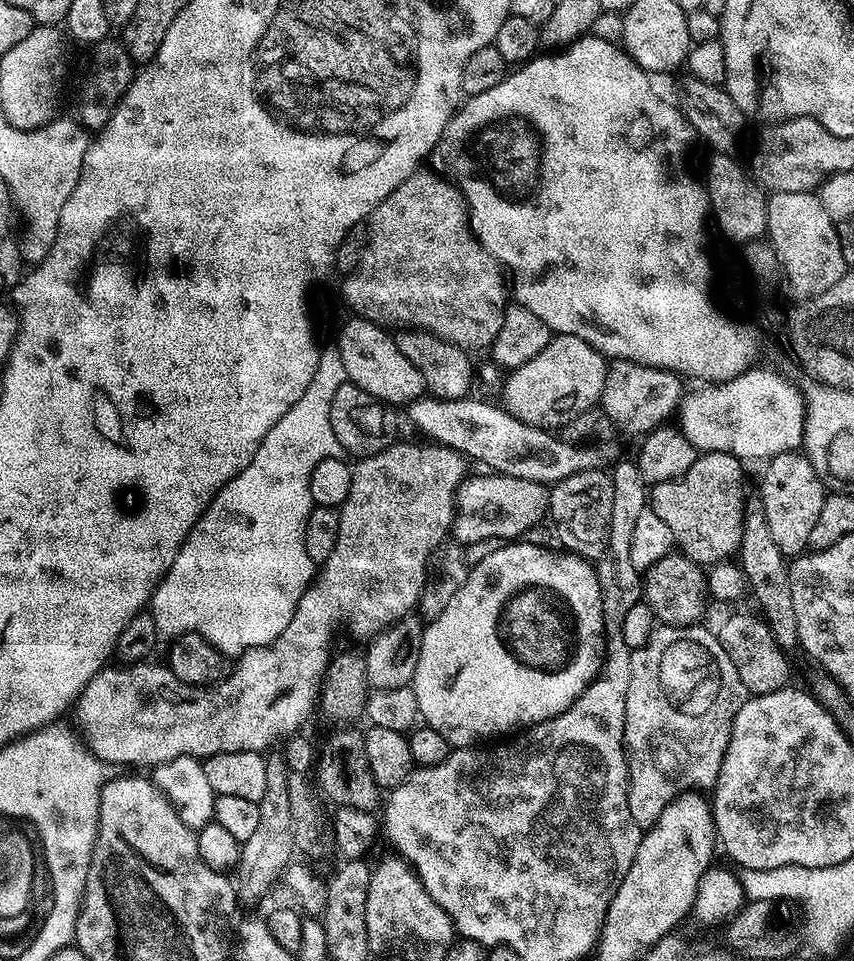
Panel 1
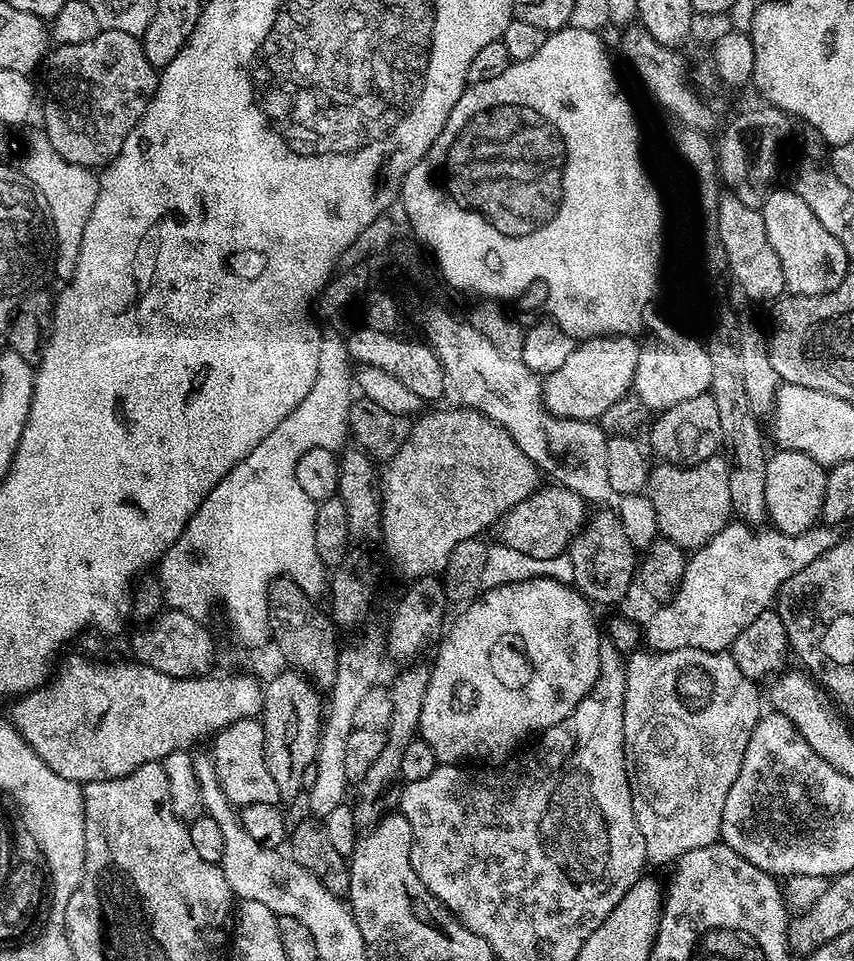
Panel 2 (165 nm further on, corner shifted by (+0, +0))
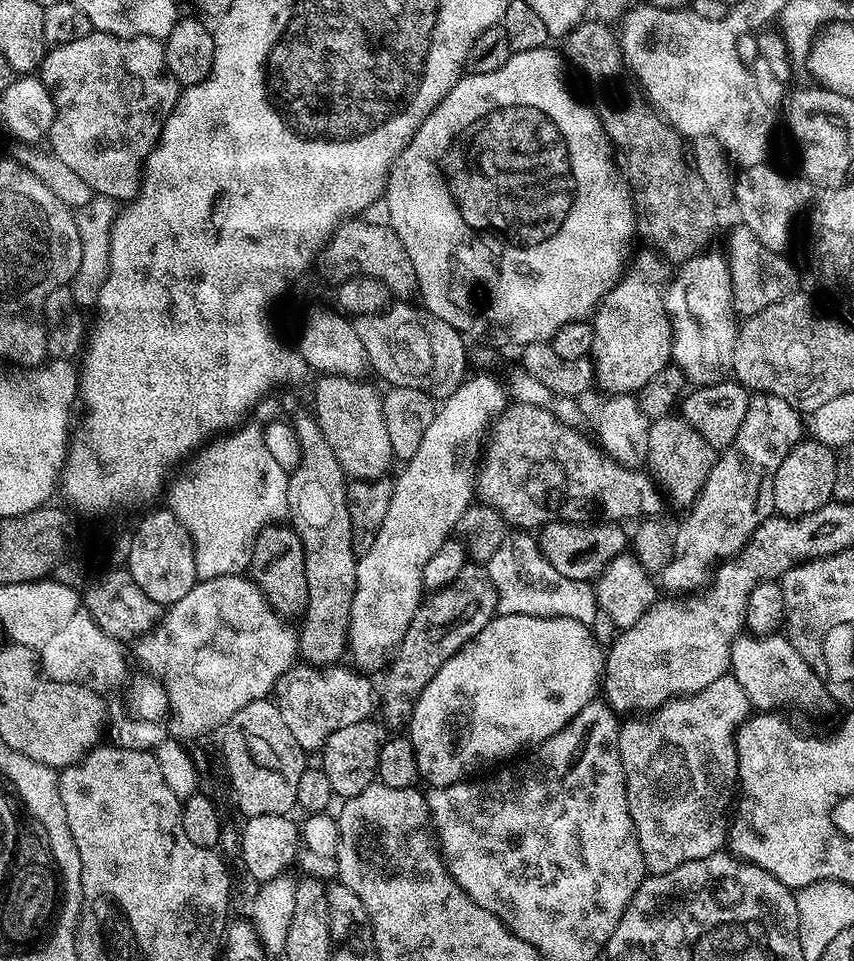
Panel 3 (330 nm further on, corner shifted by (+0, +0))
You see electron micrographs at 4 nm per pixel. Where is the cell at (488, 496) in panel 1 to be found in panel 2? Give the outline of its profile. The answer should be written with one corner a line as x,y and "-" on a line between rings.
551,487
537,488
522,502
515,504
505,516
500,517
499,543
510,546
510,550
519,550
521,554
530,554
530,558
539,560
554,560
567,553
564,551
567,550
568,543
577,539
578,533
586,523
586,500
569,488

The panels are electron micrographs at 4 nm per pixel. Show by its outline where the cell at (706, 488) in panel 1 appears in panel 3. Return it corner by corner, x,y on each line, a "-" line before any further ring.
669,414
651,421
647,467
657,485
662,486
667,499
671,503
673,500
681,510
691,508
698,498
710,470
716,464
717,455
718,449
710,446
710,442
706,442
706,438
702,438
702,434
698,434
698,430
679,415

